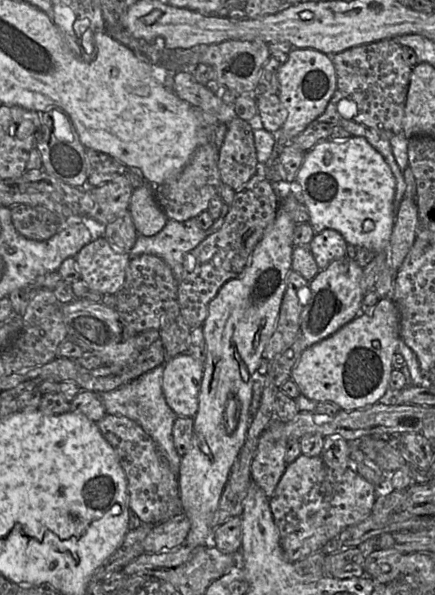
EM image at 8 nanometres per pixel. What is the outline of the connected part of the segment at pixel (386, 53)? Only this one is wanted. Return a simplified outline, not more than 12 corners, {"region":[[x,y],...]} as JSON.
{"region":[[385,39],[332,56],[352,120],[403,133],[412,68]]}

